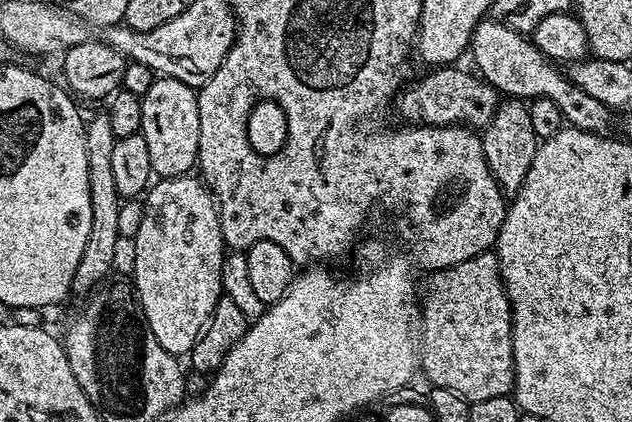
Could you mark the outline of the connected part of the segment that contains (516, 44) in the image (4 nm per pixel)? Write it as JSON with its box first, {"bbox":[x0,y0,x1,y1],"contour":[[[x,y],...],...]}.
{"bbox":[470,19,611,134],"contour":[[[491,19],[478,23],[470,38],[470,57],[473,57],[479,76],[493,85],[499,94],[509,98],[548,99],[560,107],[563,120],[582,131],[594,134],[609,132],[611,112],[608,107],[586,95],[573,84],[551,60],[537,49],[533,42],[518,32]]]}

